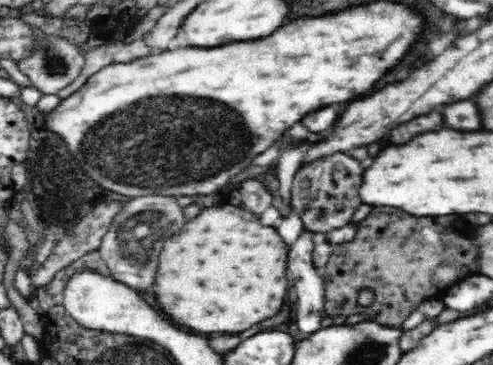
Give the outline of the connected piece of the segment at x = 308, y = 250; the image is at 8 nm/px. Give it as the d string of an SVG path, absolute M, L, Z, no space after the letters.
M310 233L302 235L296 244L290 246L288 254L288 270L294 280L298 306L295 324L300 332L314 334L322 329L325 312L325 280L314 266L313 250Z

